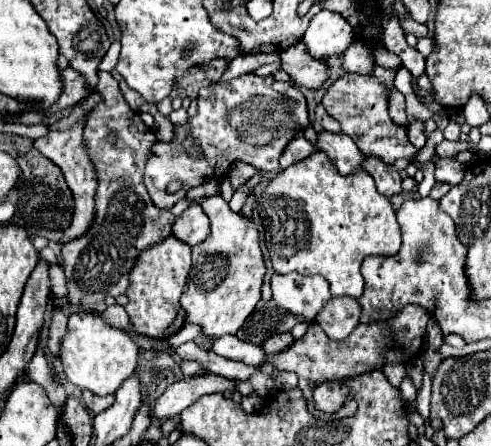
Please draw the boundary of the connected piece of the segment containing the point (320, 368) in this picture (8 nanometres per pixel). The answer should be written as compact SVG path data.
M416 305L404 307L398 315L388 319L386 323L372 323L372 325L358 325L346 339L334 341L324 335L322 327L318 323L312 323L302 339L298 339L288 351L280 351L272 355L274 367L280 367L282 371L292 371L298 375L298 387L306 397L308 410L318 419L330 420L350 417L357 410L357 403L352 397L346 399L340 411L336 413L322 413L314 407L312 393L316 385L326 383L326 381L348 381L358 375L370 373L374 369L382 369L386 363L406 363L412 355L416 355L422 349L424 343L424 333L426 333L426 323L430 315Z

